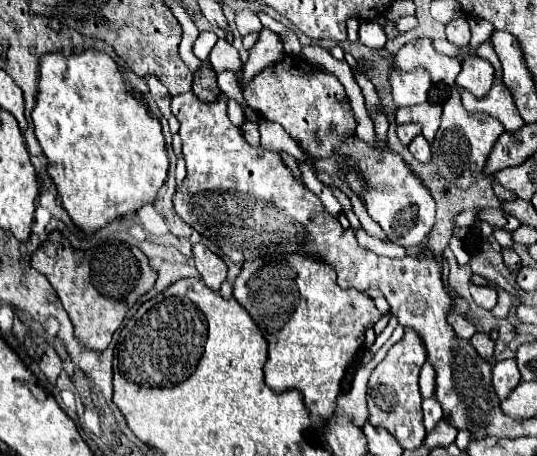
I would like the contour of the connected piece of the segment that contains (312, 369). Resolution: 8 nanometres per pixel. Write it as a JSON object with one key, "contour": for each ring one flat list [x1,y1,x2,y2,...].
{"contour":[[287,254,285,258,275,256,243,262,241,274,233,284,233,296,249,312,249,316,267,338,269,356,263,368,265,384,277,394,287,390,301,390,305,408,313,416,319,416,323,420,331,418,337,408,335,398,341,392,345,370,363,344,363,330,367,326,373,326,382,317,373,300,357,290,341,290,331,266,293,254]]}

